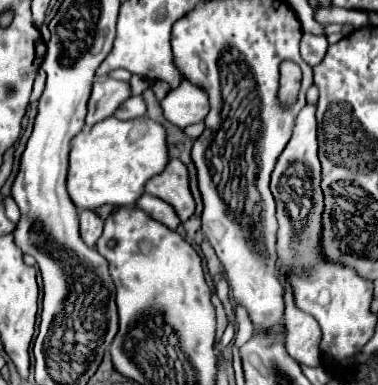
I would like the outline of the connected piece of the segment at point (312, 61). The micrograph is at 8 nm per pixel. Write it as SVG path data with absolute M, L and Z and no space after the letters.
M304 32L302 42L300 42L300 54L308 66L312 66L312 68L318 66L324 60L326 52L328 52L326 36L316 36L316 34Z

